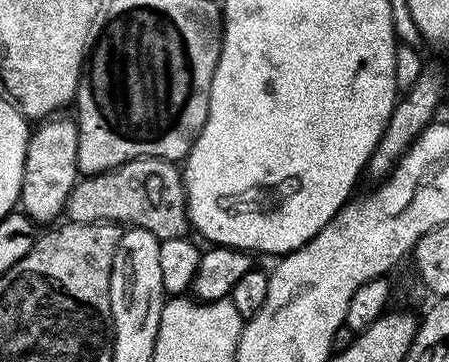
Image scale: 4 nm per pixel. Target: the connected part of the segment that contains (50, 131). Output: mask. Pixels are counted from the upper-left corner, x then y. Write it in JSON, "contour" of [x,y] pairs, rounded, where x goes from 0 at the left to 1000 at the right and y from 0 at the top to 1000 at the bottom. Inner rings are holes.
{"contour":[[[120,318],[94,331],[65,373],[51,450],[42,577],[78,616],[125,613],[125,599],[134,602],[143,591],[149,550],[176,497],[171,340],[160,320],[145,320],[154,318]]]}

